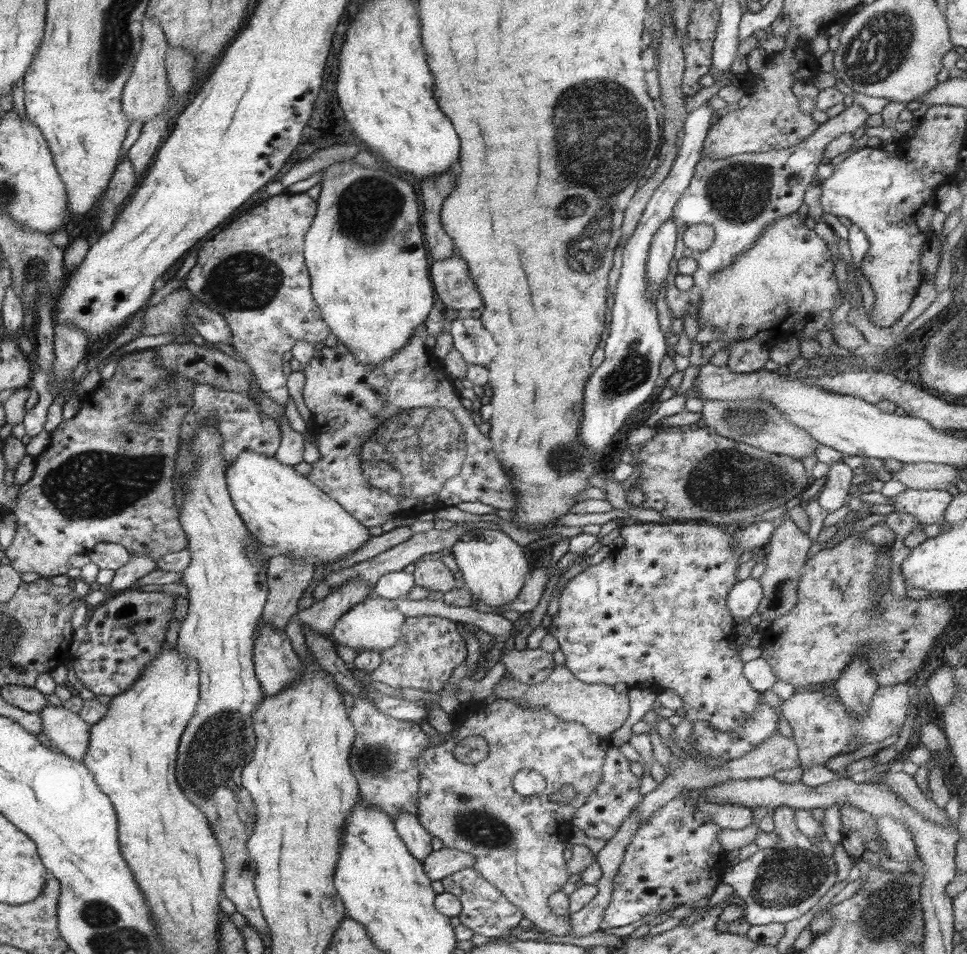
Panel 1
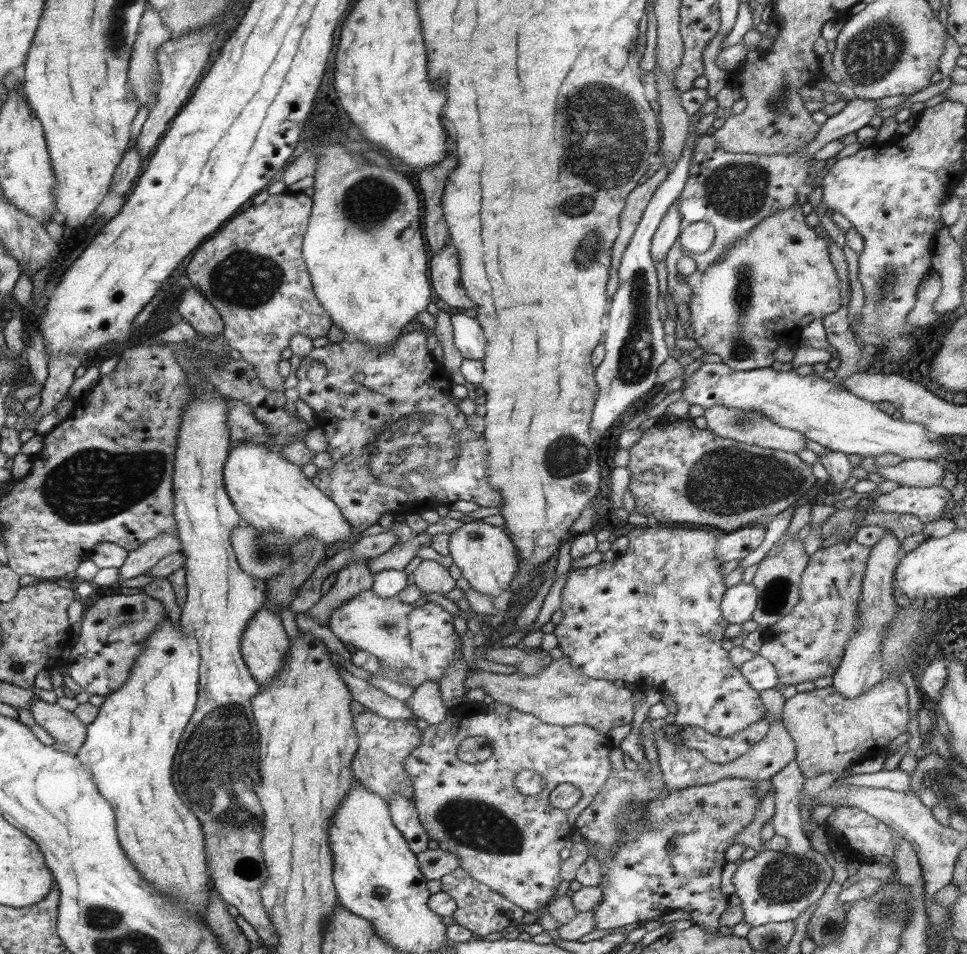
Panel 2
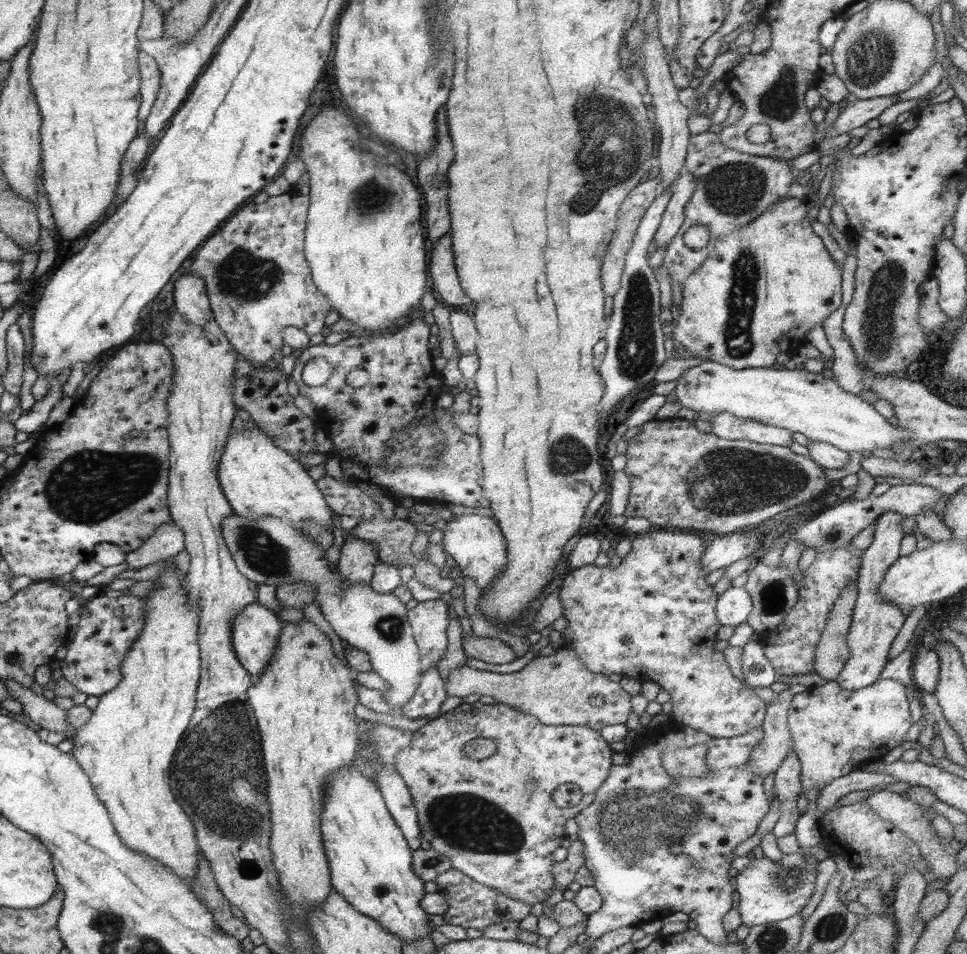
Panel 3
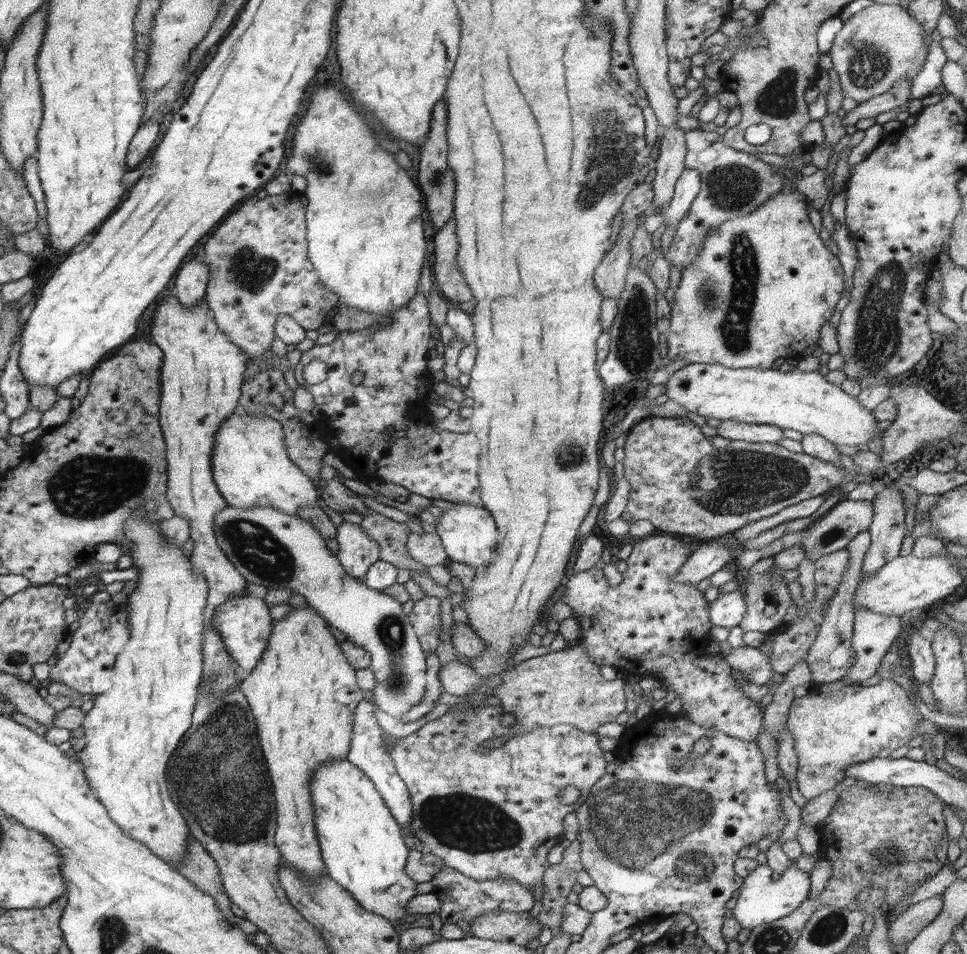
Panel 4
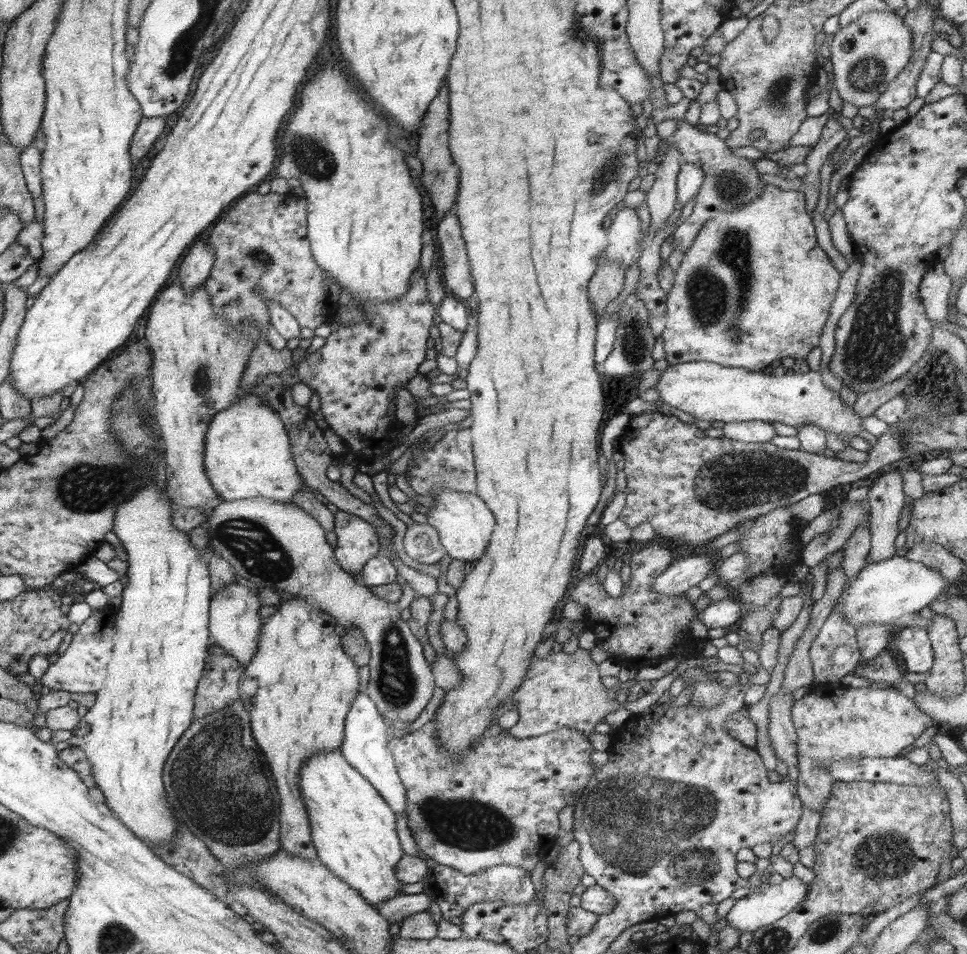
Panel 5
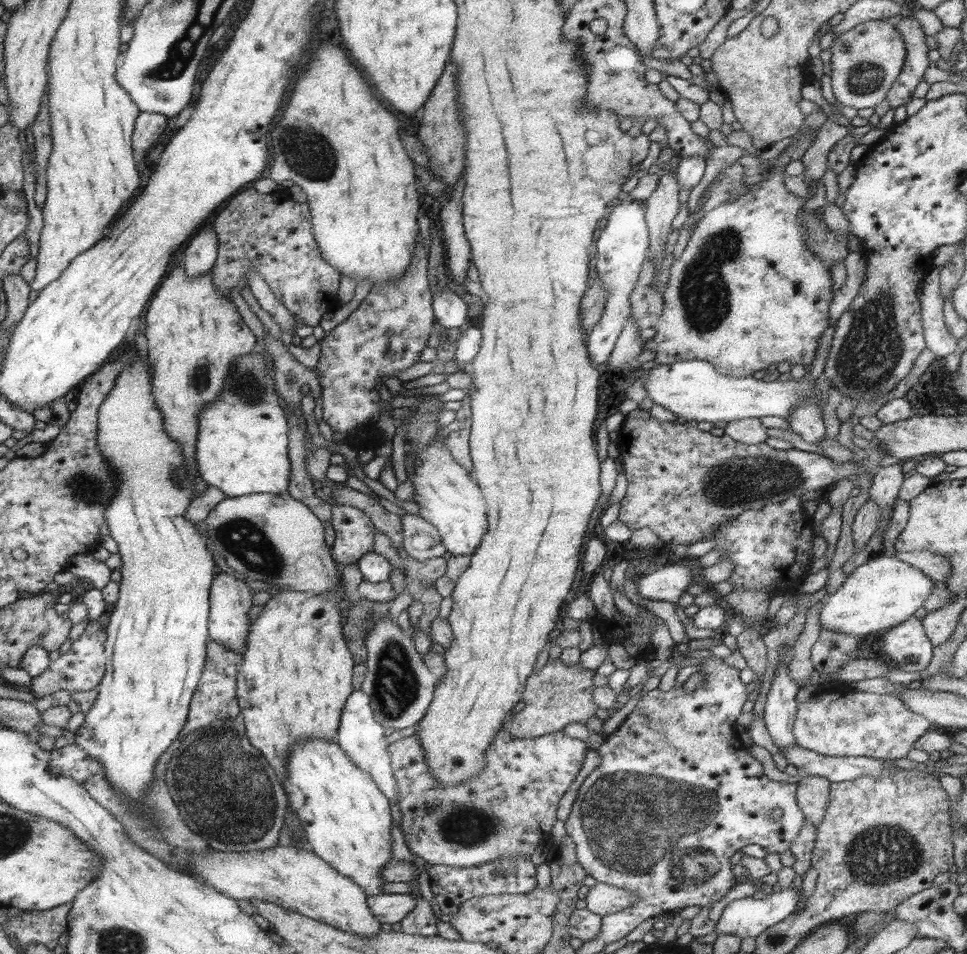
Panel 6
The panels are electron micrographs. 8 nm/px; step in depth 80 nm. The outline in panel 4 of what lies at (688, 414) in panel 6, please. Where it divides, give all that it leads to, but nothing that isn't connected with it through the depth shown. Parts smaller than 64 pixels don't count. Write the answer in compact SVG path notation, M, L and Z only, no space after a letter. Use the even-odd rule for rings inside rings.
M688 364L676 370L665 383L669 400L704 420L732 419L740 423L769 424L780 429L792 429L804 434L818 434L832 445L858 447L880 439L885 431L877 428L878 419L840 386L830 384L816 372L801 372L796 368L759 370L725 368L720 364Z

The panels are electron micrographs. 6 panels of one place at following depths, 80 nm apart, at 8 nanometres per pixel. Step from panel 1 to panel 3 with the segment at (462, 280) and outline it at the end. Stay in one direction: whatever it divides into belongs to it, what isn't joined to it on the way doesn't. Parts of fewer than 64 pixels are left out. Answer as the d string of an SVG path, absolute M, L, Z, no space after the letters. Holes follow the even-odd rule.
M444 235L433 244L433 255L430 260L430 278L433 280L432 291L438 300L445 304L463 305L470 304L473 300L469 297L465 289L462 288L461 279L457 275L456 257L453 255L453 240L451 236Z

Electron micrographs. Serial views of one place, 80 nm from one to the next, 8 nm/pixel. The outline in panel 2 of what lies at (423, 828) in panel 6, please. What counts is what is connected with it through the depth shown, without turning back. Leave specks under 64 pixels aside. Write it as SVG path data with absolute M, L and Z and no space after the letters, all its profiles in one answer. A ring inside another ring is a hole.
M493 701L492 703L487 704L484 712L472 714L471 716L454 716L454 714L450 713L450 716L447 716L445 721L442 721L441 723L423 725L421 743L405 758L404 765L405 771L409 773L413 780L413 801L415 802L415 809L417 810L422 826L426 829L428 837L430 837L430 841L436 841L440 849L450 852L452 855L456 855L456 857L460 859L459 868L470 873L470 877L473 877L474 880L480 881L482 884L488 886L488 888L493 889L494 892L501 893L502 896L508 897L513 904L525 909L526 912L537 912L539 921L545 913L544 907L557 892L558 886L562 882L562 879L560 879L560 863L563 861L560 859L560 851L566 848L566 842L571 840L571 830L578 815L592 804L594 797L599 793L602 785L607 782L612 770L610 751L614 747L615 745L610 737L600 734L591 726L586 726L585 724L572 724L570 726L546 724L546 722L542 722L533 714L526 714L507 704ZM480 735L485 736L494 743L492 756L490 756L488 760L479 762L478 764L463 763L460 761L457 757L457 750L461 741L468 736ZM526 769L534 770L534 772L538 773L546 780L542 792L532 796L526 796L516 789L516 786L514 785L516 774ZM564 782L574 784L574 786L578 787L583 792L582 802L578 802L577 805L565 810L555 808L548 800L550 792L552 792L558 784L564 784Z

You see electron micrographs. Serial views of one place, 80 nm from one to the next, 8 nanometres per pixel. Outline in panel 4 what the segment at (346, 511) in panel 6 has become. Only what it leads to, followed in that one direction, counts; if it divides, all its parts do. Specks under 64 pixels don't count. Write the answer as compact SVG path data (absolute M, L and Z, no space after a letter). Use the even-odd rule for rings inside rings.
M343 519L335 537L339 544L338 560L350 576L360 580L380 560L380 545L359 524Z

